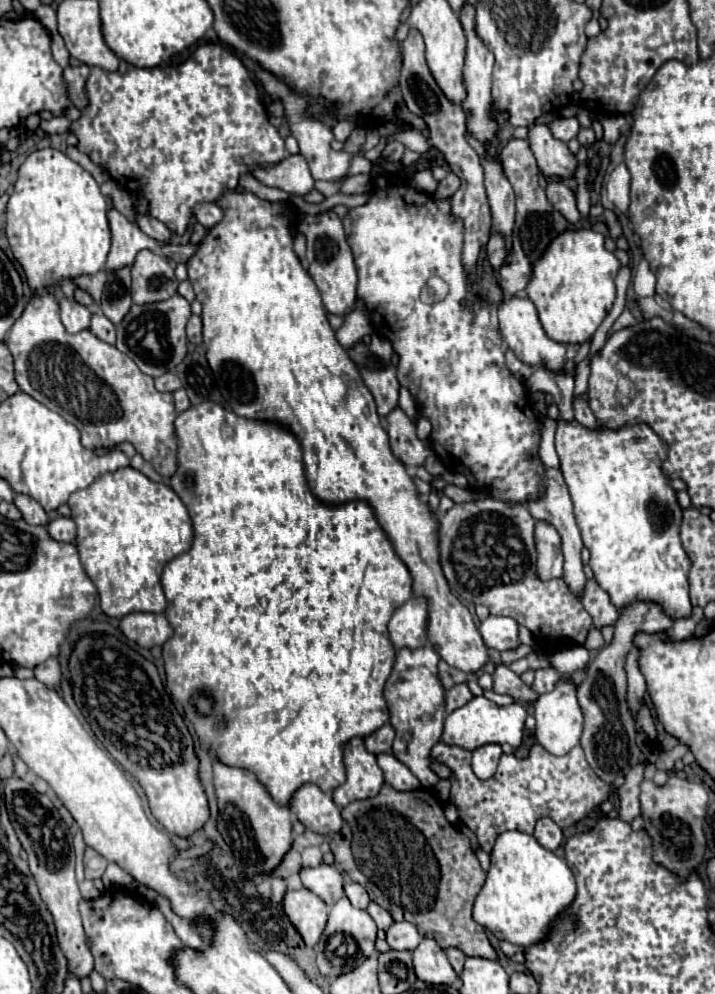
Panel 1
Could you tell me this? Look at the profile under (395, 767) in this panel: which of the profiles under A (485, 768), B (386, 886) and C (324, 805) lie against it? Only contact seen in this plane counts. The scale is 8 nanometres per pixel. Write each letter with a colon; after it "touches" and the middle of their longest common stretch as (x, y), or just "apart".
A: apart
B: touches (400, 790)
C: apart

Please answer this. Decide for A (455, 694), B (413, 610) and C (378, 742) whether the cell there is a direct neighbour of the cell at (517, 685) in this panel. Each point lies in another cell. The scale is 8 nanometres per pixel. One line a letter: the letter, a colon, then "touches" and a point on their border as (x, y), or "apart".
A: apart
B: apart
C: apart

